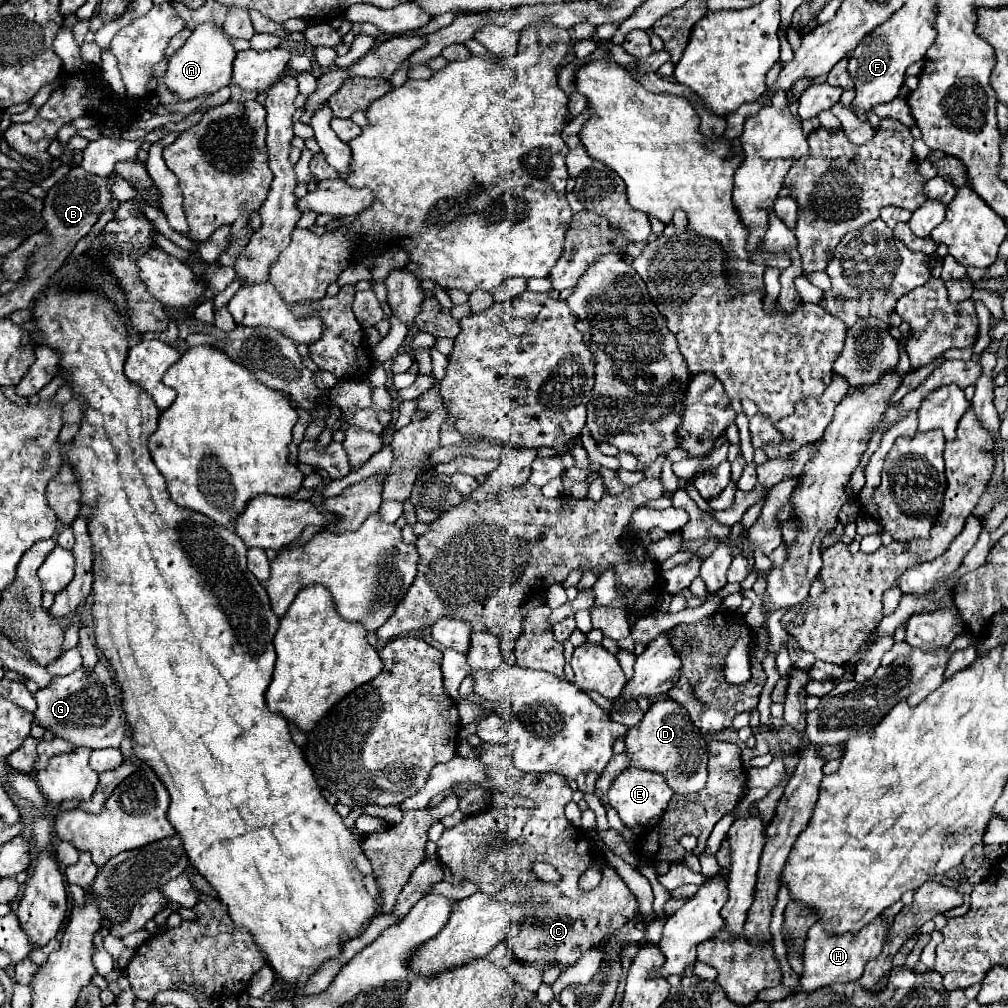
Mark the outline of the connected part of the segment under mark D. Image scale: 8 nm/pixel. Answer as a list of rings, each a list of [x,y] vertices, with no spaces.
[[[654,702],[642,722],[626,732],[624,744],[624,754],[630,758],[630,766],[662,774],[674,794],[692,794],[704,788],[708,778],[708,746],[678,702]]]

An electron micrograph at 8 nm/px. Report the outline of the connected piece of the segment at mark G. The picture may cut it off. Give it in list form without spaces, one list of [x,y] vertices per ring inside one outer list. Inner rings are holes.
[[[98,662],[94,670],[78,668],[68,676],[56,676],[54,682],[36,692],[38,708],[34,718],[46,730],[52,730],[56,736],[66,738],[70,742],[78,742],[86,748],[104,749],[120,748],[122,738],[126,736],[126,716],[122,710],[118,696],[118,686],[106,668],[106,664]]]

